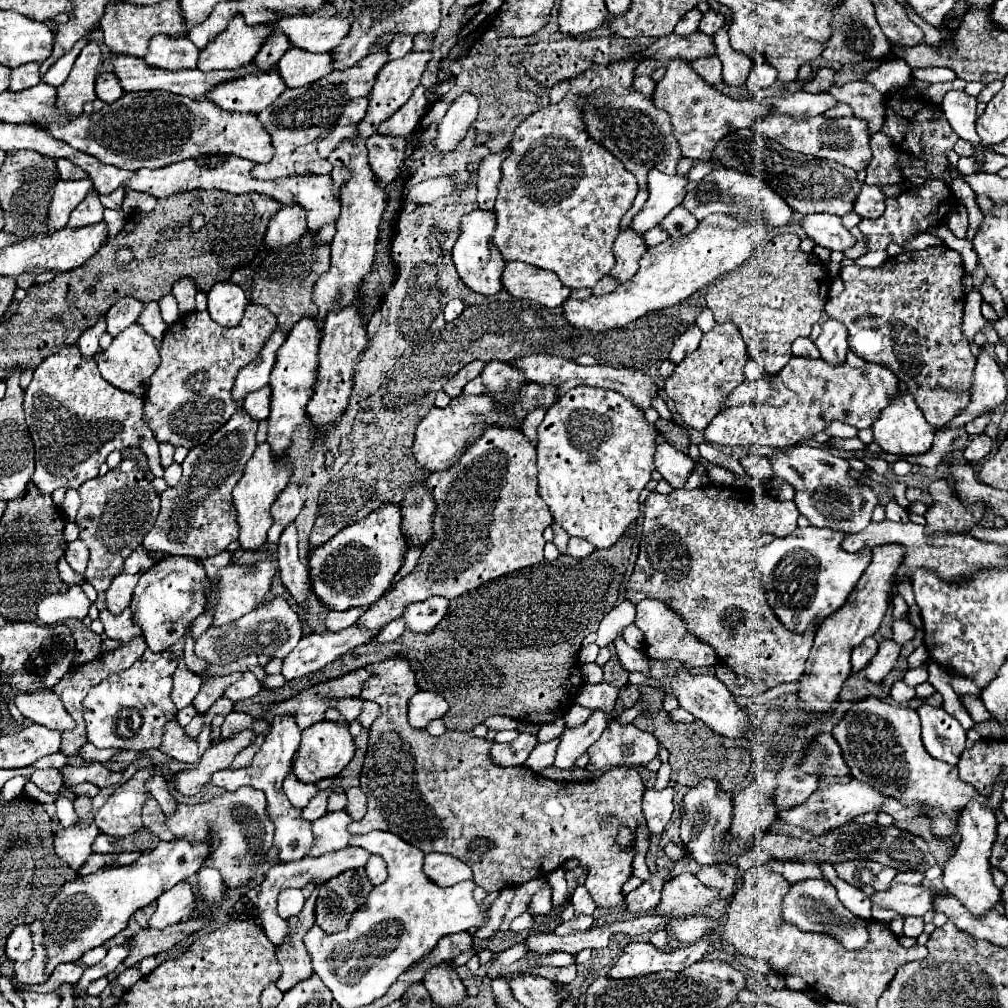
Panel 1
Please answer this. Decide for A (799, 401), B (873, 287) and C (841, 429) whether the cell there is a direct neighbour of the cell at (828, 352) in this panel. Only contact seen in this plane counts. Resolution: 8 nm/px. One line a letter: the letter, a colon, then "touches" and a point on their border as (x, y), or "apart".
A: touches (830, 362)
B: touches (846, 327)
C: apart

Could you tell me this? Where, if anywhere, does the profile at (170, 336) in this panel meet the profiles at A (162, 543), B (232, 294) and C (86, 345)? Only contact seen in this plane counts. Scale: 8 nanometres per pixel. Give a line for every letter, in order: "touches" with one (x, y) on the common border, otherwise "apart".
A: touches (214, 432)
B: touches (225, 325)
C: apart

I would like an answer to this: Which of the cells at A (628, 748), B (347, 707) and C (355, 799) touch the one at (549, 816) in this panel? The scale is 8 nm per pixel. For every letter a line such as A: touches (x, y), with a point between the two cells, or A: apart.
A: touches (622, 765)
B: touches (339, 697)
C: touches (366, 804)

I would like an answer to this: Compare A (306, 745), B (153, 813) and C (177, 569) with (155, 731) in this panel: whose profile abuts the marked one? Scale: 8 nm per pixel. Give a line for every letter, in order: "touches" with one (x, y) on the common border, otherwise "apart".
A: apart
B: apart
C: touches (155, 651)

